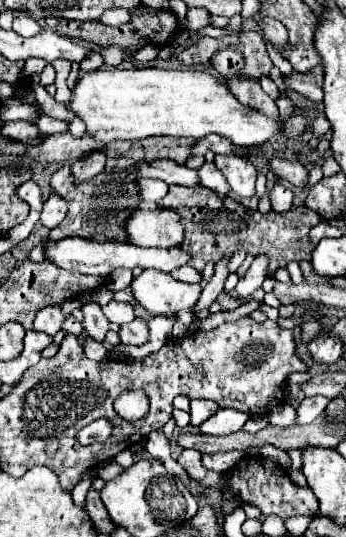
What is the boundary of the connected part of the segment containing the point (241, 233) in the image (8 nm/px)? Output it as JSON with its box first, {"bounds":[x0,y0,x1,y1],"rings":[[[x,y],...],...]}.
{"bounds":[162,185,322,275],"rings":[[[172,185],[168,195],[162,199],[164,207],[170,207],[178,211],[184,219],[184,241],[182,249],[192,253],[190,265],[198,271],[204,269],[208,261],[218,263],[224,255],[232,255],[238,249],[246,249],[250,255],[264,253],[270,257],[270,275],[278,267],[286,267],[288,261],[310,261],[310,255],[314,251],[314,245],[310,243],[308,231],[322,221],[320,215],[310,211],[308,207],[292,207],[286,213],[274,213],[262,215],[258,211],[250,211],[242,207],[238,201],[224,201],[218,195],[214,195],[206,187],[180,187]]]}

